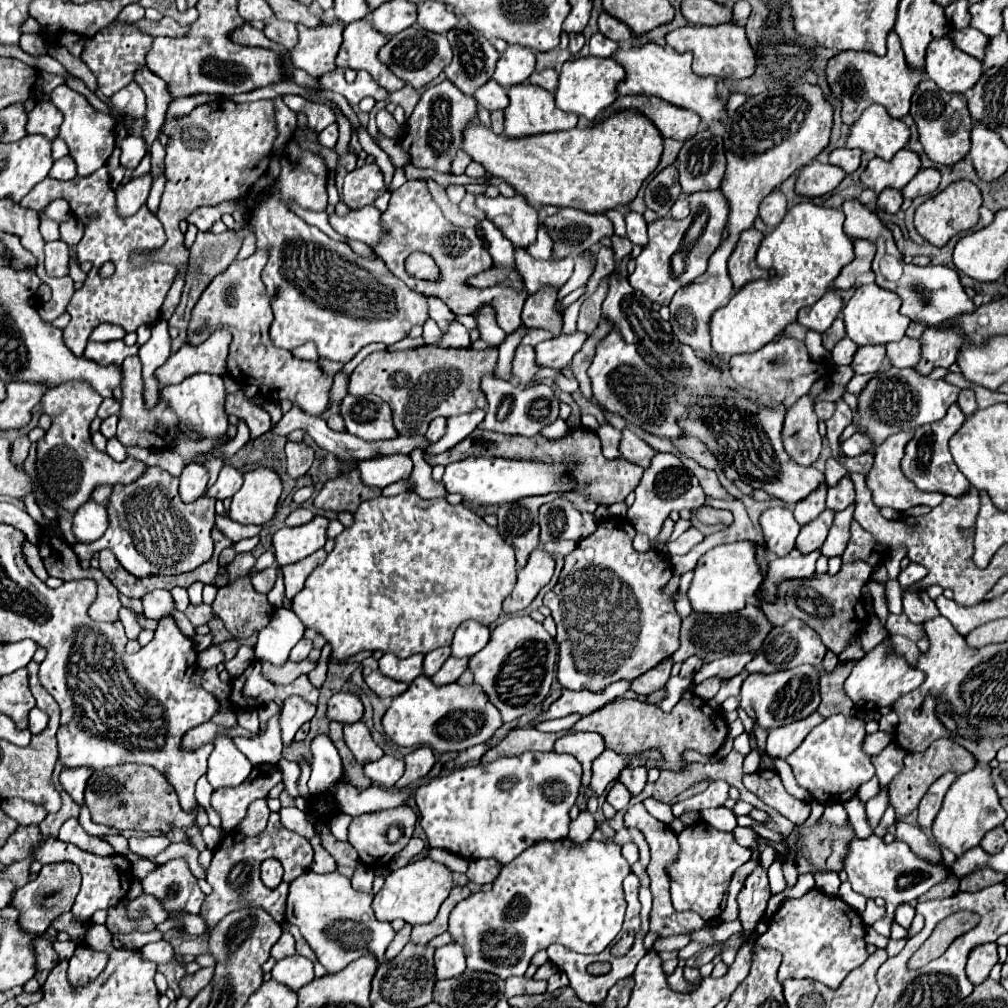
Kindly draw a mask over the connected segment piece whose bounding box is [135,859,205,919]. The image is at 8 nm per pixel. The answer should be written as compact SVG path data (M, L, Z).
M171 859L165 865L159 865L147 877L137 879L141 883L143 893L153 895L163 903L167 917L179 917L181 913L199 915L201 903L205 899L203 891L197 885L197 879L189 871L185 859Z

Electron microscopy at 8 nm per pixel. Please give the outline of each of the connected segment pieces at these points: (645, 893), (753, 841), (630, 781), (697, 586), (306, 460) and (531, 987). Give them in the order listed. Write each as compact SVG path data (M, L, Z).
M641 886L639 890L639 901L641 903L641 911L640 911L640 917L641 917L641 932L645 936L648 933L649 930L649 914L652 909L652 894L649 891L650 889L648 887Z
M735 827L731 833L733 833L733 837L737 839L739 845L743 845L743 847L757 847L757 835L749 827Z
M635 767L635 769L623 769L619 775L619 783L623 783L631 795L639 795L647 783L647 769Z
M739 541L739 543L725 543L709 553L705 553L697 567L695 567L695 577L689 585L689 601L693 611L703 611L703 613L733 613L745 607L749 599L759 591L759 585L763 583L763 575L759 571L757 559L755 559L755 545L749 541Z
M287 443L285 453L287 453L287 473L293 479L303 477L311 469L311 463L315 459L313 449L307 447L305 443Z
M509 977L505 987L505 997L515 997L515 995L537 995L537 993L545 993L547 989L547 981L535 981L535 979L527 979L527 977Z

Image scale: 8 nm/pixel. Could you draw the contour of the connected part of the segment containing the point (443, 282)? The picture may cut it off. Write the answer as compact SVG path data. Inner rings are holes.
M417 179L417 181L407 181L405 185L401 185L397 191L393 191L391 201L389 201L389 209L381 215L381 227L385 231L381 243L373 245L373 253L385 261L387 269L399 277L411 291L417 291L425 297L439 297L455 315L475 315L481 307L493 307L495 315L497 315L497 325L511 335L513 331L519 329L521 325L521 309L525 303L525 291L517 291L511 285L495 285L495 287L487 287L487 289L475 289L475 287L467 287L465 279L491 269L491 255L487 253L477 229L463 229L463 227L455 227L453 223L449 223L439 205L433 201L425 181ZM413 251L423 251L427 255L431 255L437 263L437 267L441 269L441 279L431 283L431 281L421 281L421 279L409 279L407 271L405 271L405 259L413 253Z

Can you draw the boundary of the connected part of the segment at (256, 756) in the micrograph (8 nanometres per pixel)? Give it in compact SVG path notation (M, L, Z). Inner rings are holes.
M279 717L267 721L267 729L259 731L259 735L253 737L235 737L235 745L241 749L241 753L253 763L277 763L283 755L283 743L279 737Z

